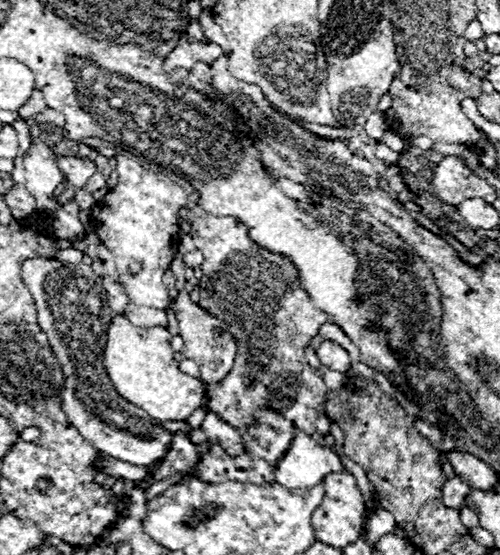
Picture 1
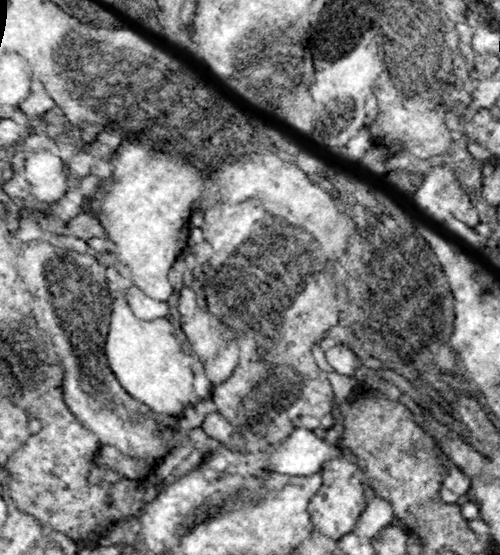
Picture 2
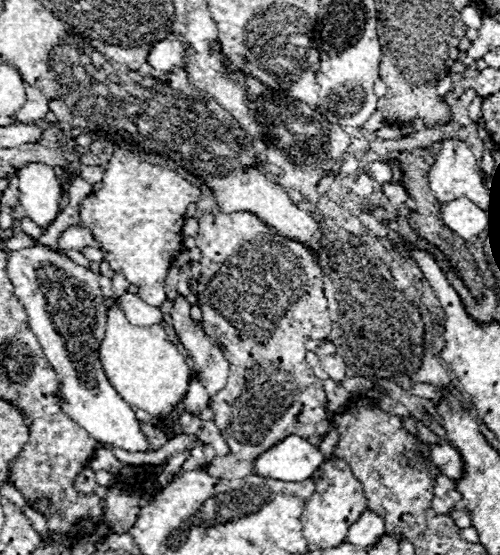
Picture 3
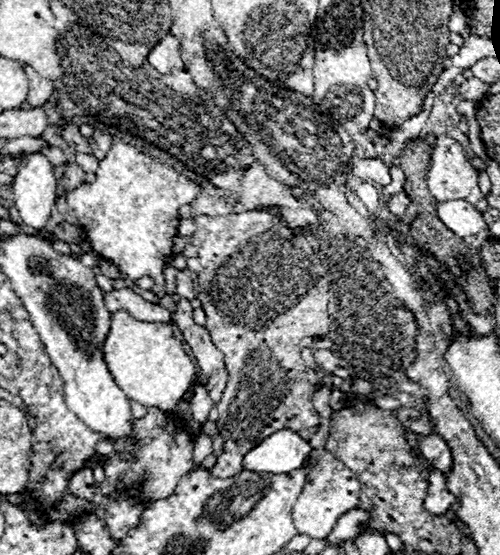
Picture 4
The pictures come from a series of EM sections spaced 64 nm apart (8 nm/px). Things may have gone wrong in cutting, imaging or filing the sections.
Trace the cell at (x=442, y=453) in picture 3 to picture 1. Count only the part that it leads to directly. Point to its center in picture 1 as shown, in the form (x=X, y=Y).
(x=469, y=469)

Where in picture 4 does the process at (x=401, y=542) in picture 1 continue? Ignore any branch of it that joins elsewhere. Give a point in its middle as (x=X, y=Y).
(x=374, y=547)

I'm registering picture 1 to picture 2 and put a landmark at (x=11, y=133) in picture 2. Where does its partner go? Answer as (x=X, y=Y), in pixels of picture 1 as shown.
(x=11, y=143)

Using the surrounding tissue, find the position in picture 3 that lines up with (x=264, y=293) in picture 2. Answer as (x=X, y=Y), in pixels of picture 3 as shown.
(x=257, y=303)

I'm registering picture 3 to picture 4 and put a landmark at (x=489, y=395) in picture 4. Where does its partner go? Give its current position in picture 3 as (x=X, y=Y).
(x=489, y=396)

